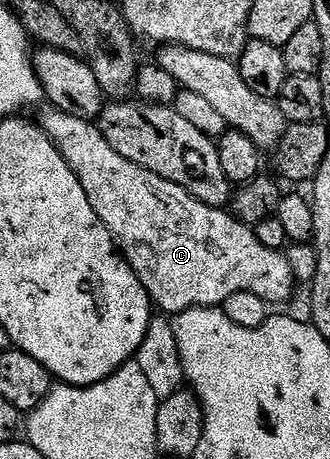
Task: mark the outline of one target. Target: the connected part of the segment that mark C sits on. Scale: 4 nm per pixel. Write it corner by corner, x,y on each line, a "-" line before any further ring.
48,107
45,110
45,113
38,118
40,130
54,143
56,150
64,156
66,163
70,167
70,171
74,171
78,183
82,183
82,191
86,191
86,195
90,199
90,207
94,207
98,219
102,219
104,226
112,232
117,250
122,254
124,260
128,262
131,269
136,272
138,279
142,283
142,287
146,287
148,298
152,300
153,306
161,314
175,315
187,309
197,307
220,307
223,306
226,299
229,299
230,295
234,295
236,292
253,292
254,295
260,296
261,299
272,307
291,299
292,288
297,288
298,282
296,276
292,274
292,268
290,267
287,256
283,252
271,249
270,247
262,247
262,243
258,243
255,232
249,226
237,221
231,212
210,207
206,203
199,201
197,197
191,197
182,187
178,187
174,183
170,183
166,179
162,179
158,175
154,175
150,171
138,167
138,163
130,163
130,159
118,155
118,151
114,151
114,147
110,147
110,143
106,143
102,131
93,122
83,121
74,115
62,112
60,109

